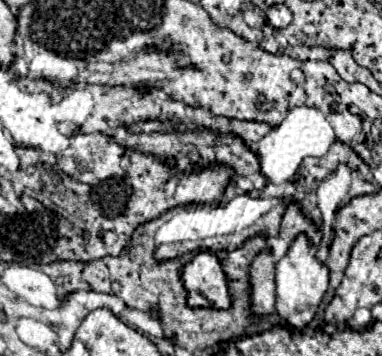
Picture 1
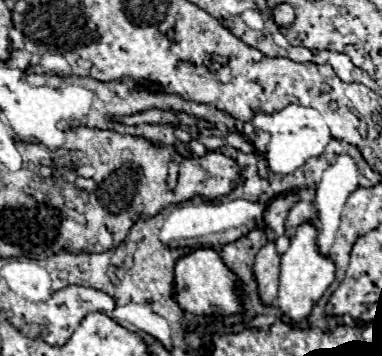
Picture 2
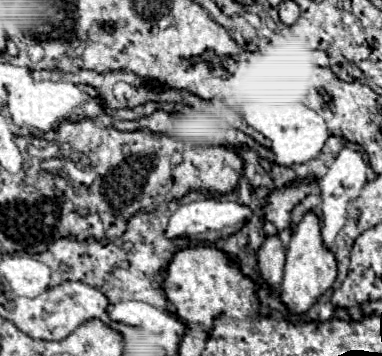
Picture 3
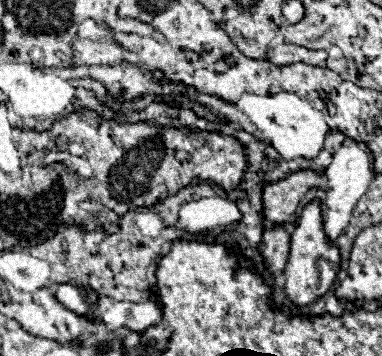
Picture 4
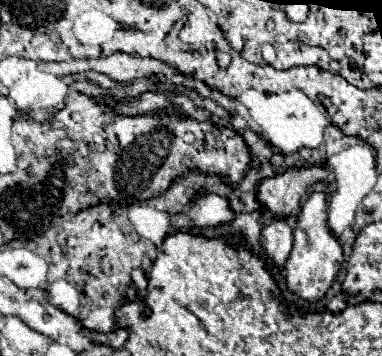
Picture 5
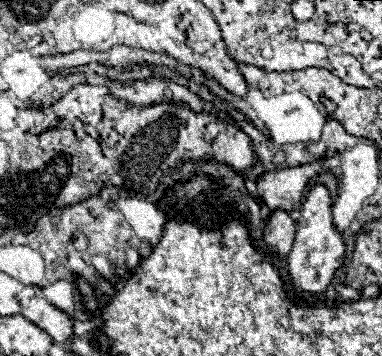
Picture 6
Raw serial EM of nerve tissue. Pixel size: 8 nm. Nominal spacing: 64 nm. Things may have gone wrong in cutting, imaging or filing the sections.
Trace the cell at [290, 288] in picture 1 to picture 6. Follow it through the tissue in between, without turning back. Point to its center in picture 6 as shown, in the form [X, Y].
[320, 251]

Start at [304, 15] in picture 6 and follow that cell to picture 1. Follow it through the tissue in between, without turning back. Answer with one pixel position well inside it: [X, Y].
[279, 17]

